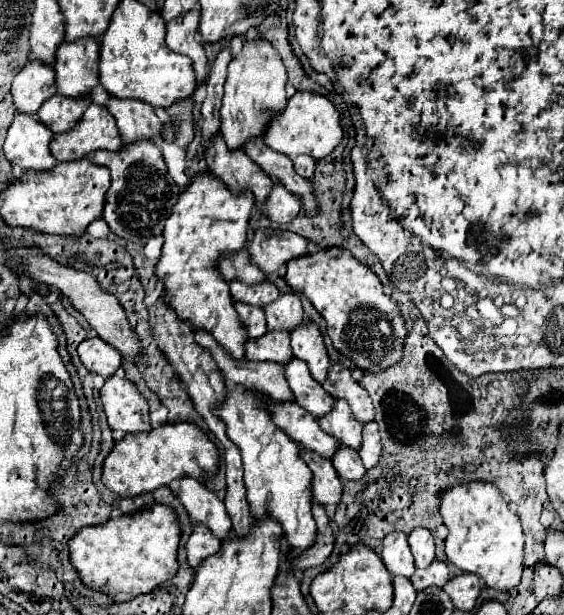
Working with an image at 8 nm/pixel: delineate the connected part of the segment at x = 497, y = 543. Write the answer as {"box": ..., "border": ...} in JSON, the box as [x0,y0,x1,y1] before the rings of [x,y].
{"box":[439,481,523,591],"border":[[[469,481],[443,489],[439,497],[441,517],[449,529],[445,539],[447,559],[461,571],[475,573],[487,587],[501,591],[517,587],[523,571],[523,529],[499,489],[489,481]]]}

